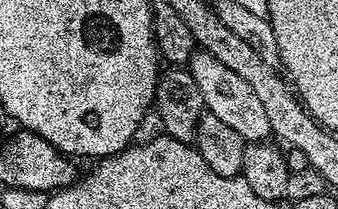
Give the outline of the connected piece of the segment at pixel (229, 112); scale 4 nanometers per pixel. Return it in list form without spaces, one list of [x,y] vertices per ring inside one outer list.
[[[202,49],[196,50],[192,55],[189,70],[193,81],[197,81],[197,89],[201,89],[206,114],[229,125],[229,129],[234,129],[248,144],[262,143],[272,138],[268,115],[248,82],[237,77],[216,57]]]

